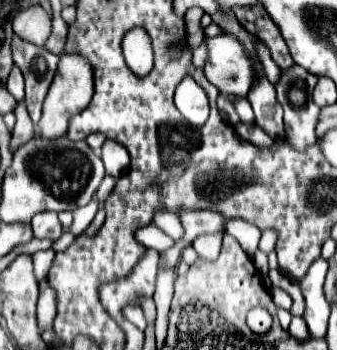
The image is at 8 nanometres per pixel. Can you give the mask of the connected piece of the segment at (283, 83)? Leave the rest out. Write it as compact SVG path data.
M291 66L281 74L281 80L277 84L279 104L285 110L287 142L299 152L307 150L317 142L315 126L321 108L315 106L311 98L315 82L317 76L309 74L301 66Z

